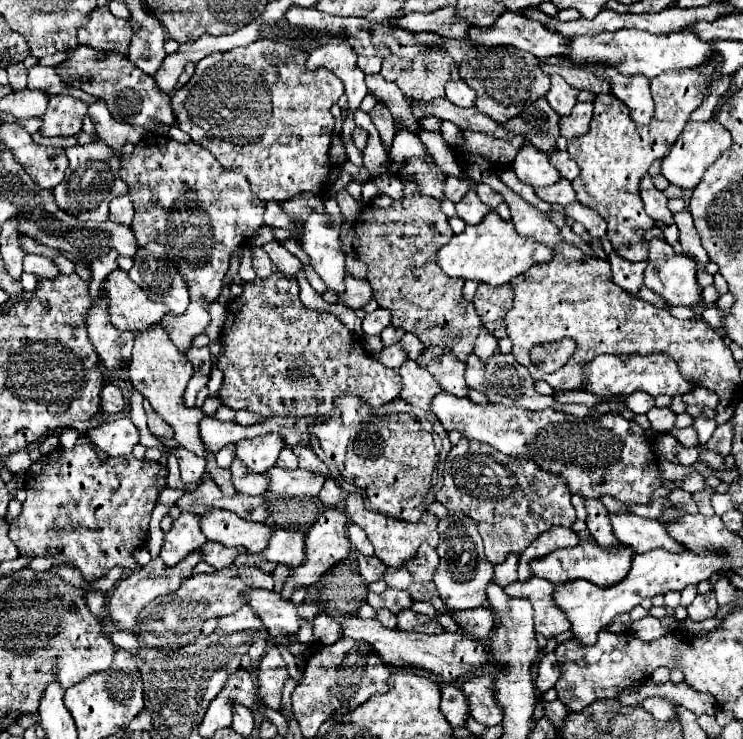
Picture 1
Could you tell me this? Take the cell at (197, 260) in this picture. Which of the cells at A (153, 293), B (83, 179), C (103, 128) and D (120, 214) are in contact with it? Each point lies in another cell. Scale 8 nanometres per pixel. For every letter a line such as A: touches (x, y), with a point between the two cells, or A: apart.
A: touches (177, 271)
B: touches (121, 176)
C: touches (143, 138)
D: touches (132, 206)

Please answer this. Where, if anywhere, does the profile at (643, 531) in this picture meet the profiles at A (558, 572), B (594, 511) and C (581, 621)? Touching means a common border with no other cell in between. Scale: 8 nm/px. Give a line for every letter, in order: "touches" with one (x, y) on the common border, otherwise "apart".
A: touches (630, 547)
B: touches (613, 530)
C: touches (662, 550)

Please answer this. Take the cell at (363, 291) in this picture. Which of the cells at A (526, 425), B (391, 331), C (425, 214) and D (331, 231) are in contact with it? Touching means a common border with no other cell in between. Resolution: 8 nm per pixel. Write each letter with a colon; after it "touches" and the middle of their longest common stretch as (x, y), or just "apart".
A: apart
B: apart
C: touches (371, 287)
D: touches (342, 289)

